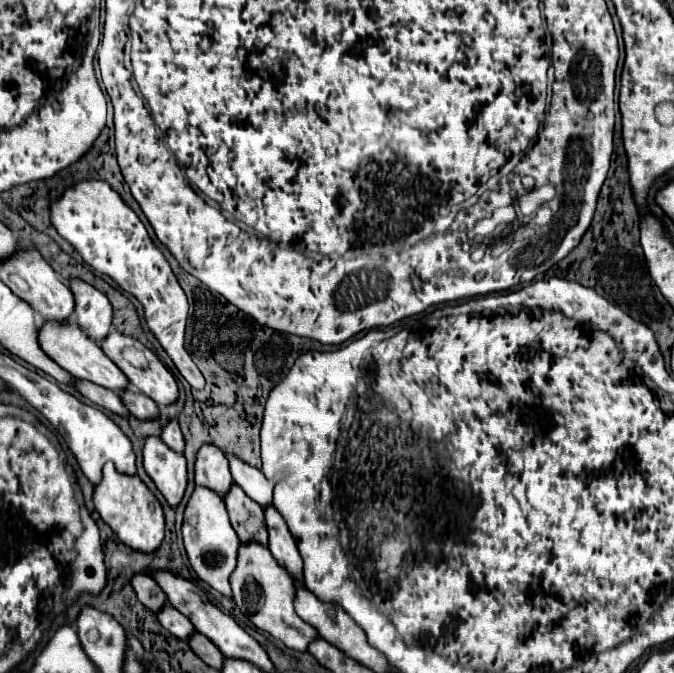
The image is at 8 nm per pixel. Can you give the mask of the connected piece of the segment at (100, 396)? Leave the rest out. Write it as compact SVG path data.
M75 378L75 382L73 382L71 386L73 386L81 396L85 396L87 400L91 400L93 404L103 406L103 408L107 408L107 410L111 410L111 412L117 412L117 414L121 414L121 416L127 414L123 402L121 402L121 398L119 398L119 394L115 394L113 390L107 390L107 388L99 386L99 384L93 384L93 382L89 382L89 380L79 380L79 378Z

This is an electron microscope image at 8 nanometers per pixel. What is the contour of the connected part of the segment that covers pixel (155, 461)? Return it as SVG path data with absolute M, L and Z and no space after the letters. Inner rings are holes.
M147 436L143 444L143 466L169 506L175 508L187 486L185 456L171 450L159 436Z

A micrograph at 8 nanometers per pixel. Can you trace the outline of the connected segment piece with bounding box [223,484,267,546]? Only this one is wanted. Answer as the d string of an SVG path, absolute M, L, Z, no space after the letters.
M237 484L229 488L223 500L231 518L231 526L235 528L239 540L257 540L267 546L267 530L261 506L249 500L249 496Z

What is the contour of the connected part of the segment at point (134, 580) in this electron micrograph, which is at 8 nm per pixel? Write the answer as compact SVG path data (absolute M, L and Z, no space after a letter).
M137 572L137 574L131 576L131 586L135 588L137 598L139 598L147 608L151 608L153 612L157 612L157 610L167 602L165 592L159 590L157 582L153 582L153 578L147 576L147 574L143 574L143 572Z

